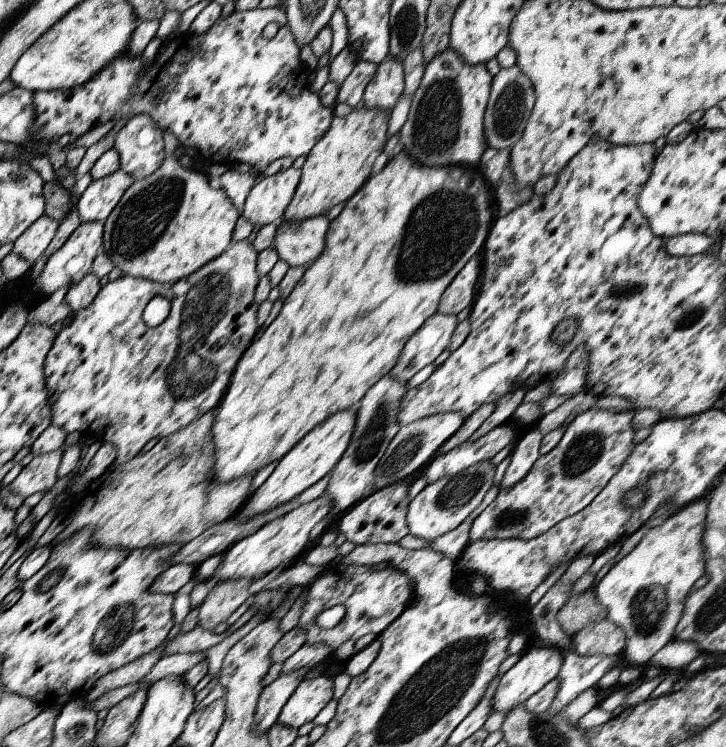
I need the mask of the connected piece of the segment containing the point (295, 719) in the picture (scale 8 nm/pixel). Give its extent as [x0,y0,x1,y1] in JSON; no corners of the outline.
[278,675,334,730]

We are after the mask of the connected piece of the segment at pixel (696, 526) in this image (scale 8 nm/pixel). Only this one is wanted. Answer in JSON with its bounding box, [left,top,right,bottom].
[594,496,708,668]

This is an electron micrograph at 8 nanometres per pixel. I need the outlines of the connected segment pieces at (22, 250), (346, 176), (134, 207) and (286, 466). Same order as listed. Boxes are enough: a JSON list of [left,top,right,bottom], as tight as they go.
[[12,214,58,266],[282,108,390,221],[100,131,240,284],[238,407,357,517]]

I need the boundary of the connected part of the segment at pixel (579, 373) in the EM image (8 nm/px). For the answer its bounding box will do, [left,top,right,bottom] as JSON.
[551,347,589,396]

